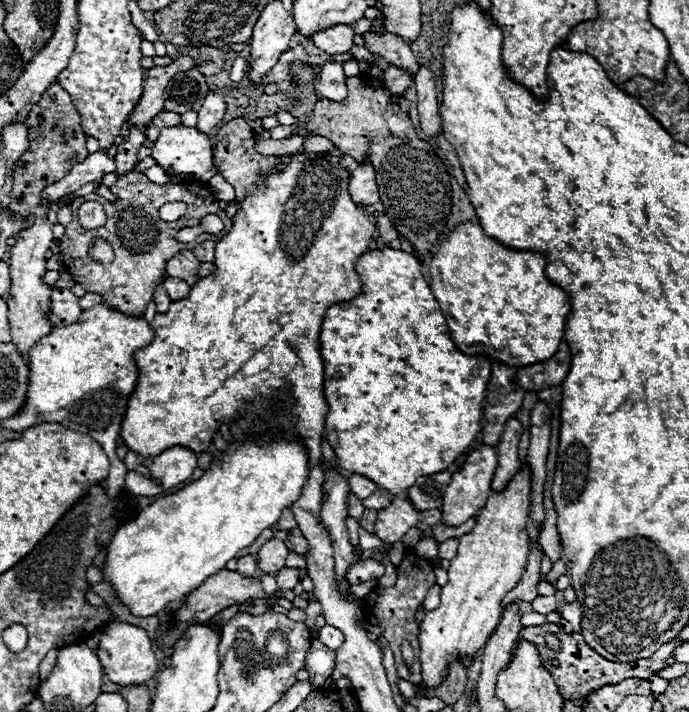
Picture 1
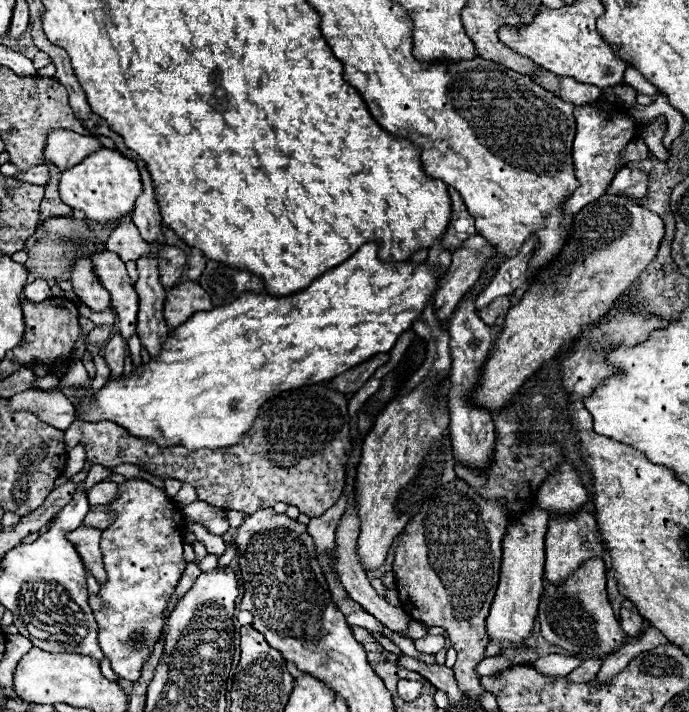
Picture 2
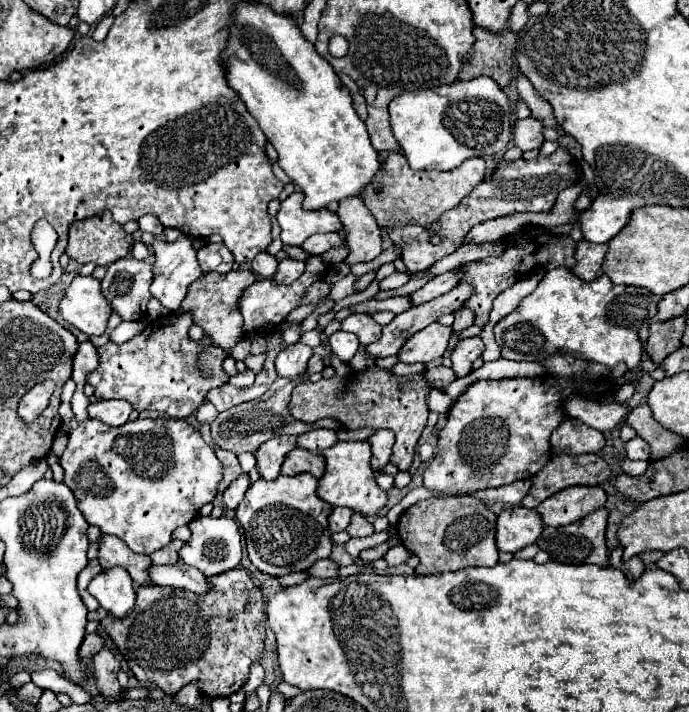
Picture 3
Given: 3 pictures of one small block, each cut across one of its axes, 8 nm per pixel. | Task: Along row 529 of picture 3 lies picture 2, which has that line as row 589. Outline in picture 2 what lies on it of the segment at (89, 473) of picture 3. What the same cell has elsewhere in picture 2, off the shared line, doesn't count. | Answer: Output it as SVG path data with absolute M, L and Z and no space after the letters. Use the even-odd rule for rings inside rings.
M130 478L118 484L116 500L106 504L114 512L114 522L102 532L100 548L104 554L106 566L106 582L100 586L100 592L90 596L90 608L98 622L98 642L104 652L104 658L110 660L110 668L124 680L136 682L140 678L140 670L144 660L152 654L156 640L162 636L162 628L166 624L164 610L168 610L168 602L176 592L178 580L186 568L184 560L184 516L180 510L168 500L162 488L150 484L142 478Z

